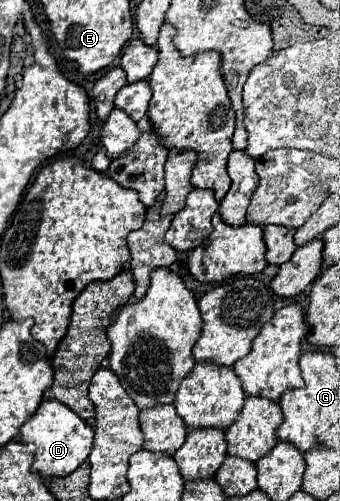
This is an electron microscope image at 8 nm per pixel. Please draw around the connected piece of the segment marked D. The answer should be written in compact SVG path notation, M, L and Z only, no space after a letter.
M44 400L36 414L22 426L20 430L20 440L24 444L34 444L34 464L32 472L40 474L44 480L56 478L56 476L68 476L72 474L80 464L86 462L92 450L92 440L94 440L94 430L80 422L78 416L66 406L56 400Z

